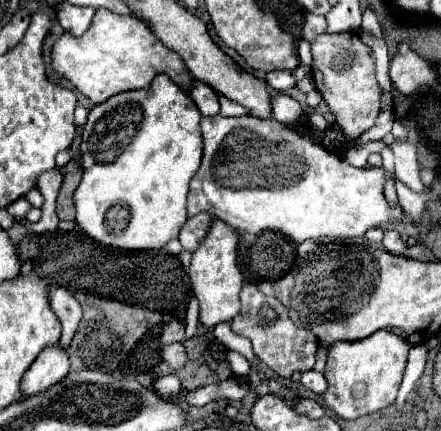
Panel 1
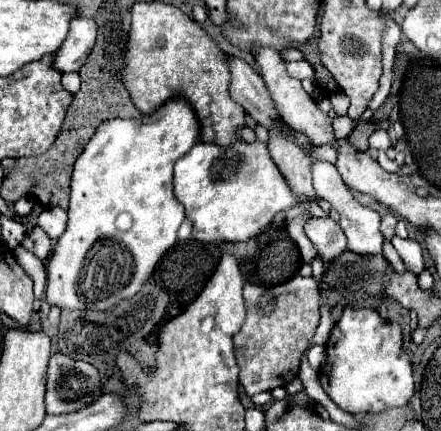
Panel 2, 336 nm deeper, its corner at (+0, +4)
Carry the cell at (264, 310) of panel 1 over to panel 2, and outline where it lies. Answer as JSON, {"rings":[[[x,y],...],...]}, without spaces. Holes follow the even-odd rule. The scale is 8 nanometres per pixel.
{"rings":[[[299,273],[289,281],[262,289],[247,282],[243,287],[247,307],[247,321],[235,335],[235,357],[239,365],[239,381],[249,397],[261,391],[289,385],[297,373],[301,355],[307,349],[319,325],[319,283],[315,277],[301,277]],[[271,293],[277,303],[269,303],[263,295]]]}

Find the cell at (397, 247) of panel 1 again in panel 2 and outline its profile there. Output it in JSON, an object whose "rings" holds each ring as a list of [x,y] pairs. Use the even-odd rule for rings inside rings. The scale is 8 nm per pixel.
{"rings":[[[397,235],[391,239],[391,243],[393,243],[393,247],[397,249],[401,261],[409,267],[409,271],[413,271],[413,273],[419,275],[419,273],[425,269],[423,253],[421,253],[419,243],[415,243],[415,241],[411,241],[411,239],[401,239],[401,237],[397,237]]]}

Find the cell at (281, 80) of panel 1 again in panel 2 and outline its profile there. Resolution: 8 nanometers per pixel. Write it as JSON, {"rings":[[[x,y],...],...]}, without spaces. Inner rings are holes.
{"rings":[[[305,59],[287,63],[287,71],[289,71],[291,77],[295,77],[295,79],[311,79],[311,77],[313,77],[313,67],[311,67],[311,63],[307,63]]]}

